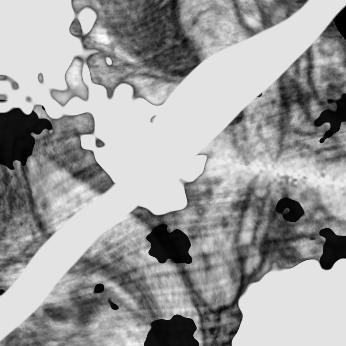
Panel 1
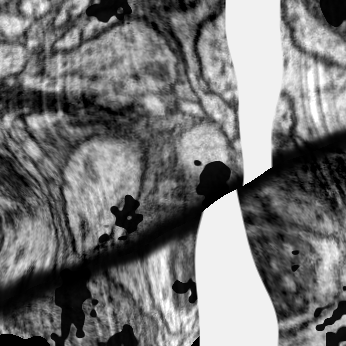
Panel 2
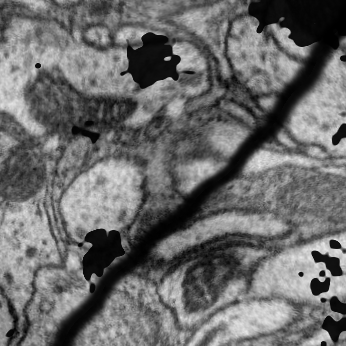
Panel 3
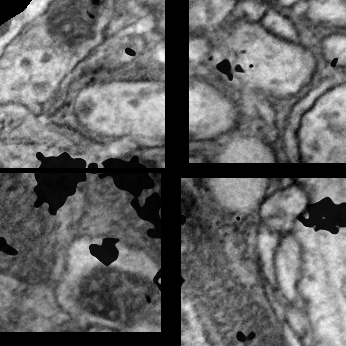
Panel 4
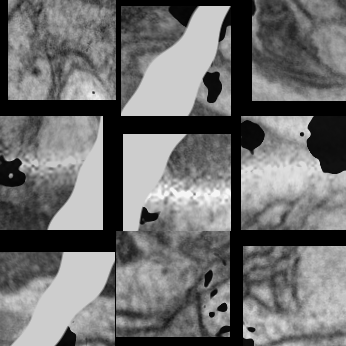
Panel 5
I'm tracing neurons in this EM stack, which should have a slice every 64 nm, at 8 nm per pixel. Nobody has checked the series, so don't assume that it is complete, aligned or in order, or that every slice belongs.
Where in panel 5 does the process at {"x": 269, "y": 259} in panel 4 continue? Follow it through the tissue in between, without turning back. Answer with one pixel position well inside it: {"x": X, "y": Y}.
{"x": 266, "y": 292}

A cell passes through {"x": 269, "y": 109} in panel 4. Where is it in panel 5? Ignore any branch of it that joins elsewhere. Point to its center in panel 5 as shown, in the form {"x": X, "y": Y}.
{"x": 260, "y": 259}

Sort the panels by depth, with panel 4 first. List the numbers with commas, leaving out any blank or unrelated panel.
4, 2, 3, 5, 1

